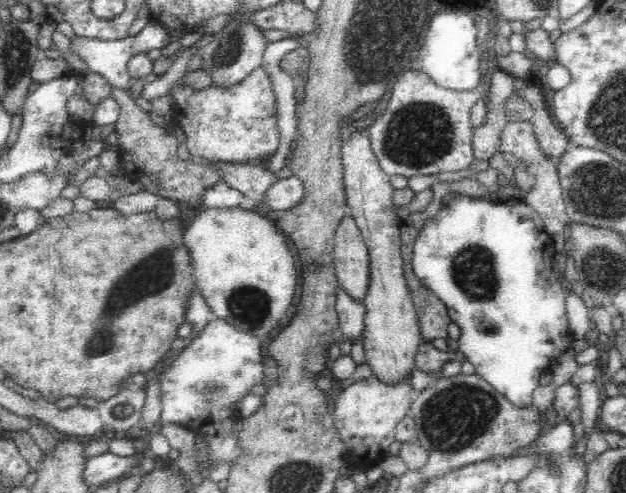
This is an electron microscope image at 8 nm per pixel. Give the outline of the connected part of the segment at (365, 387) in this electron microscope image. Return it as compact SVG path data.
M369 376L358 379L330 399L334 404L330 407L330 412L335 435L340 441L345 441L342 445L345 446L345 451L346 448L351 450L347 460L351 460L357 468L367 470L387 457L388 446L396 440L395 427L408 414L409 404L416 395L410 376L392 386L386 386L375 376Z

